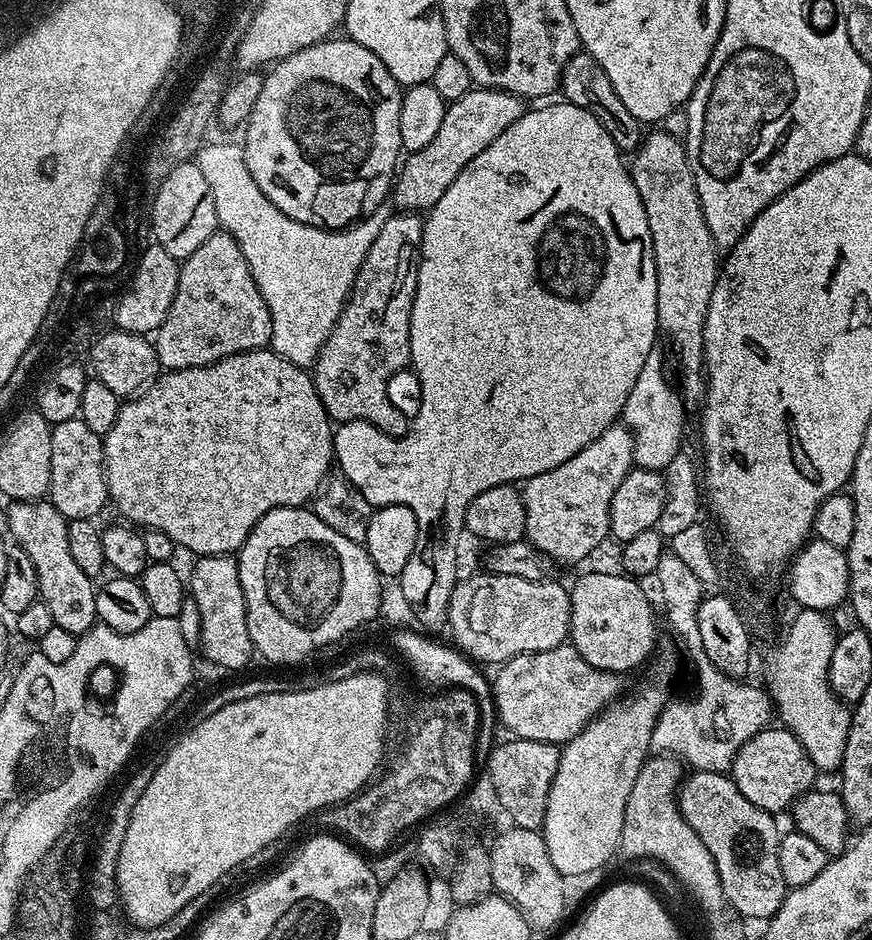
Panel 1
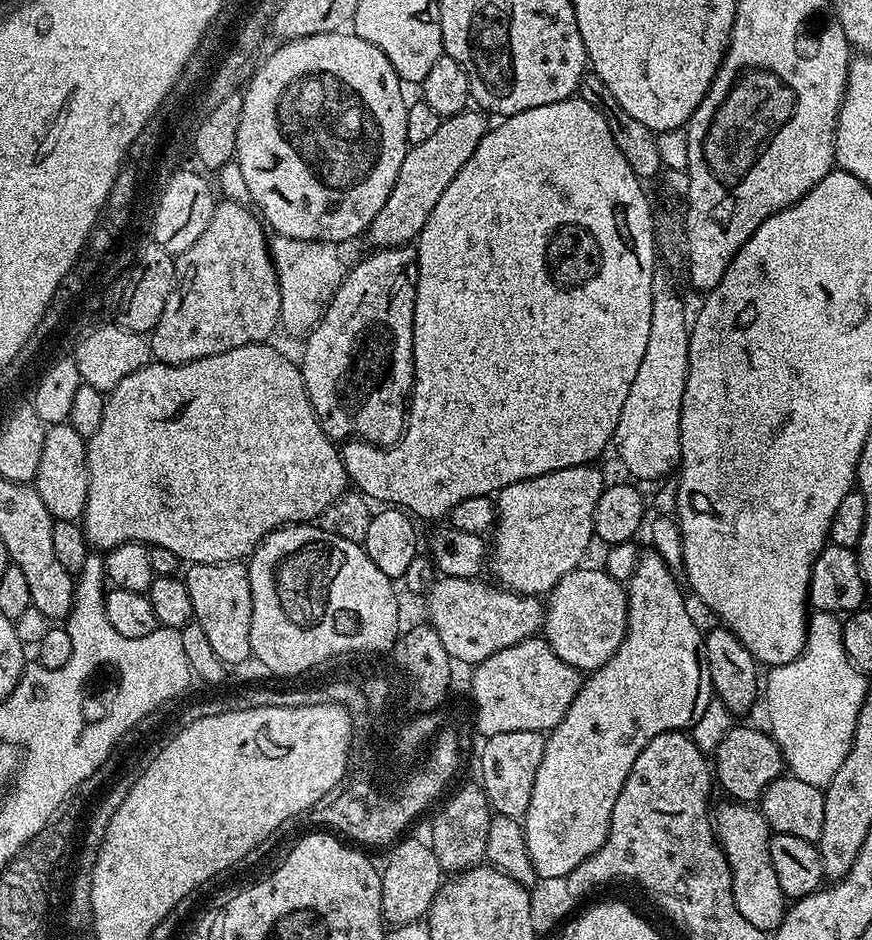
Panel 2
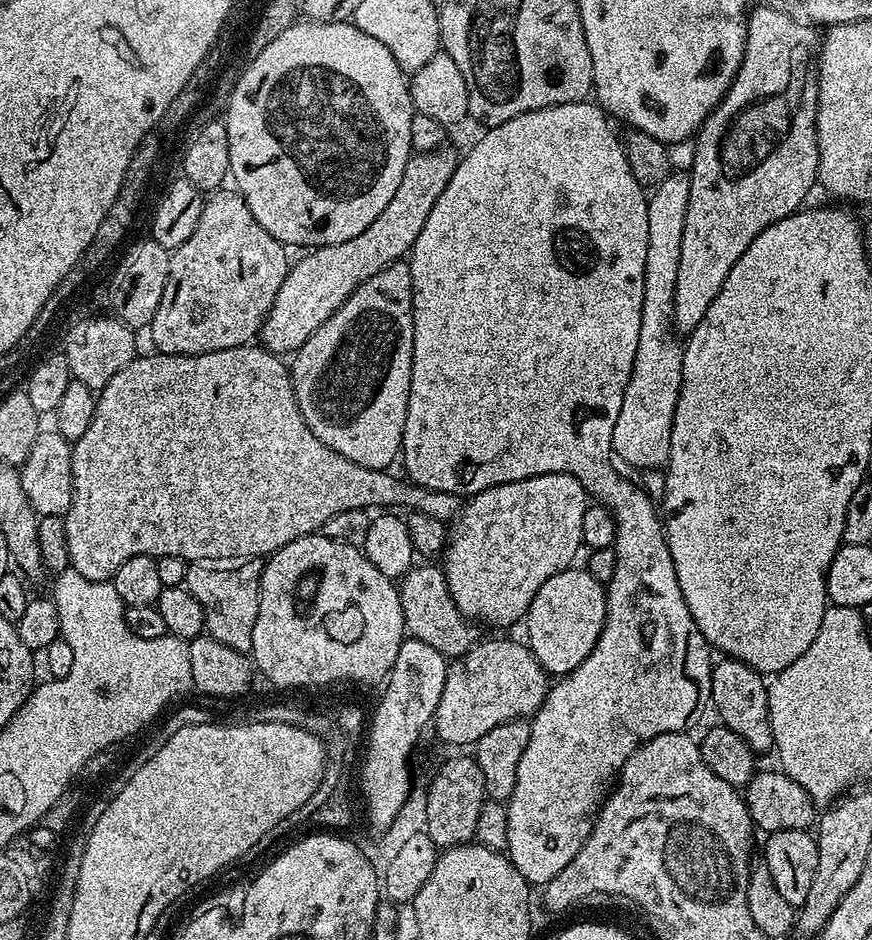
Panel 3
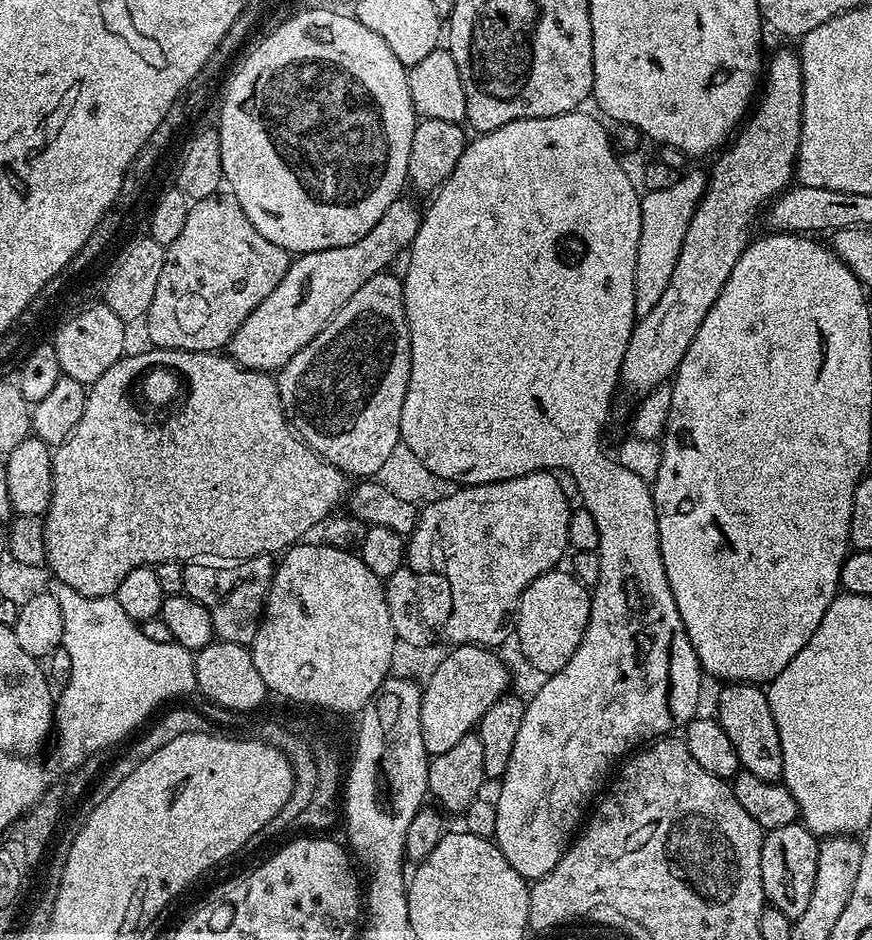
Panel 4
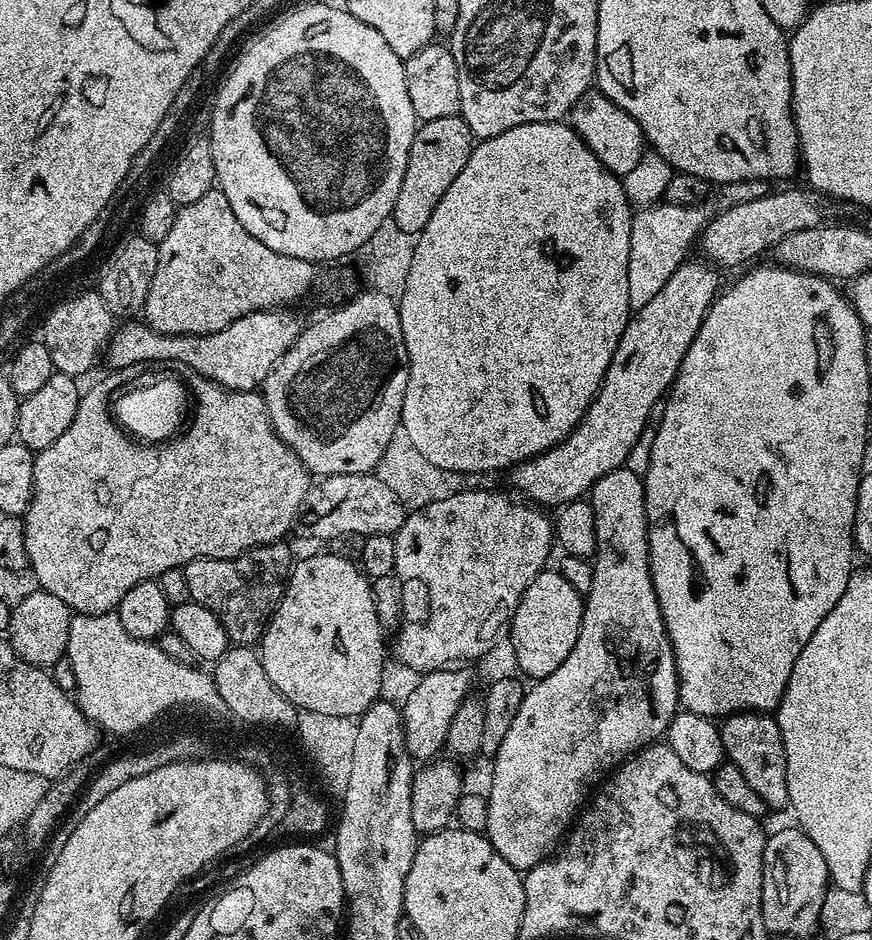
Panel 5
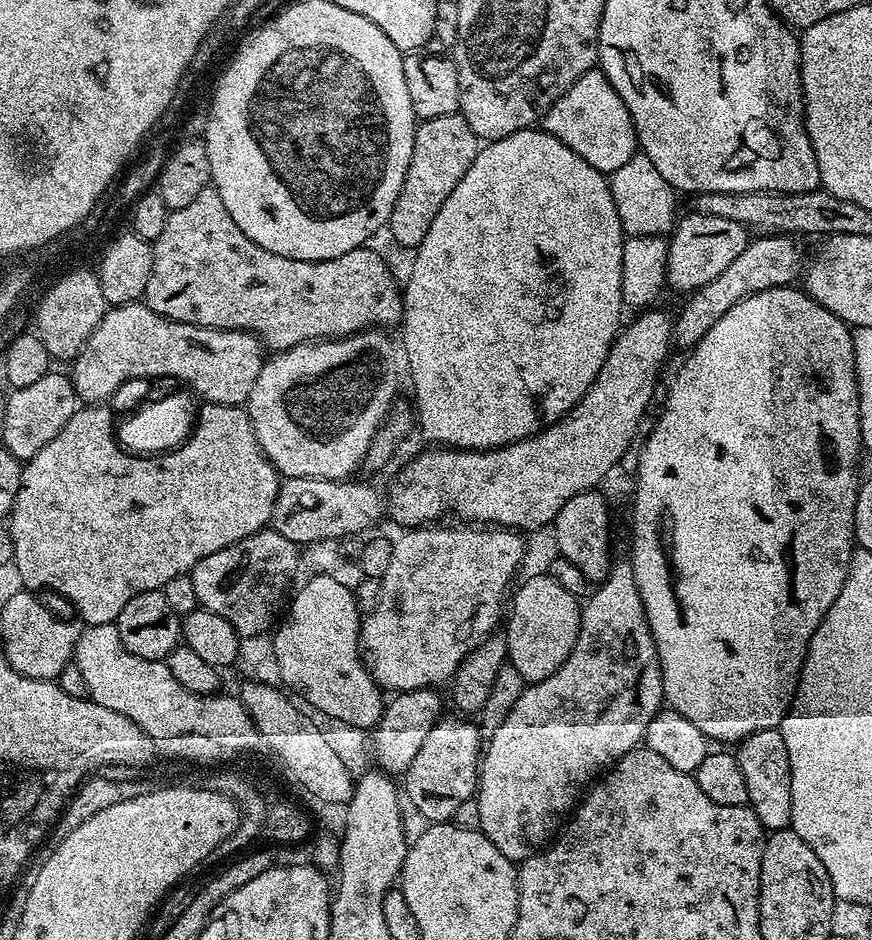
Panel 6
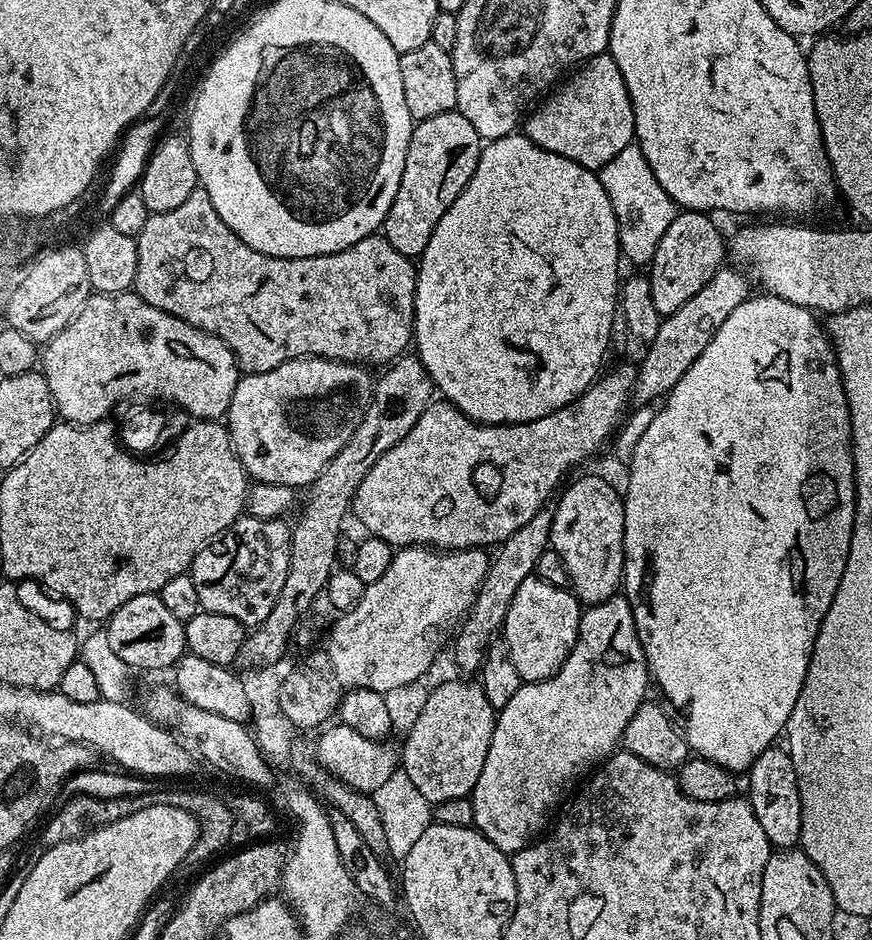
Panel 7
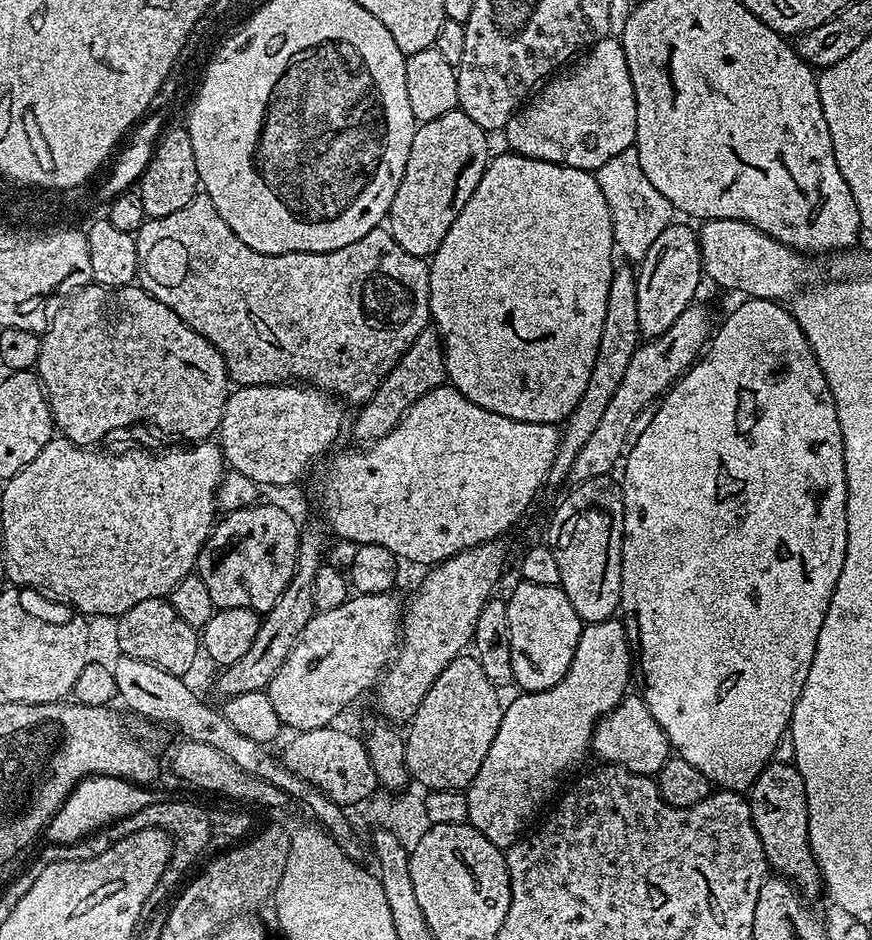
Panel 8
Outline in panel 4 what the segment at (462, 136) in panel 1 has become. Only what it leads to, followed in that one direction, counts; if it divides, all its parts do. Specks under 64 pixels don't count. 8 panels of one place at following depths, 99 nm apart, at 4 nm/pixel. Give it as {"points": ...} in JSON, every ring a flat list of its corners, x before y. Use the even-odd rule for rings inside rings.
{"points":[[401,198,392,203,390,210,386,210,382,218,378,218,374,230,370,230,366,238,358,238,358,242,350,242,350,246,299,253,289,263,282,282,278,282,278,286,270,290,270,294,266,294,262,302,258,302,258,306,249,314,246,322,238,326,234,338,230,338,228,343,227,355,237,360,242,367,255,372,279,373,280,369,286,366,286,362,290,362,290,358,294,358,294,354,298,354,302,346,309,344,336,317,338,310,342,310,342,306,346,306,346,302,350,302,350,298,354,298,354,294,358,294,358,290,362,290,362,286,370,282,370,278,391,269,393,267,391,264,399,256,401,259,407,253,418,234,421,215,421,205,418,206,407,198]]}

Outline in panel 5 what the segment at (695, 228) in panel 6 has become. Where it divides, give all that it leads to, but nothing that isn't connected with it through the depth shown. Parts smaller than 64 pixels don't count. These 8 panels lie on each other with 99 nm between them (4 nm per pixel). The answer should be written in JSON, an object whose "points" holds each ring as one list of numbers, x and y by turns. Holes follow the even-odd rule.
{"points":[[807,186,788,188,785,192,772,192,769,196,756,196,745,204,736,204,733,208,718,213,717,216,715,213,698,237,698,248,705,252,703,255,713,265,721,269,736,268,744,263,747,265,752,262,747,260,752,260,763,252,771,253,776,244,786,238,786,234,798,234,798,230,821,227,829,219,828,211,832,207,834,204,829,197]]}

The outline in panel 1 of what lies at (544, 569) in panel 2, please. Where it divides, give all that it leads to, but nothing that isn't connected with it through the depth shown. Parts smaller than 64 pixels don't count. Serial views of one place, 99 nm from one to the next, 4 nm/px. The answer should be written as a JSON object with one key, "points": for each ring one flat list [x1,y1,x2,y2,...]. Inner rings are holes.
{"points":[[617,422,609,426,604,433,590,446,578,450,570,462,562,462,562,466,554,466,554,470,546,470,546,474,538,474,534,478,523,481,522,491,524,505,528,511,526,518,526,539,539,552,553,562,561,560,564,564,572,564,575,560,584,560,600,543,609,539,610,533,610,500,614,498,614,490,622,486,622,478,631,472,634,463,632,431,623,423]]}

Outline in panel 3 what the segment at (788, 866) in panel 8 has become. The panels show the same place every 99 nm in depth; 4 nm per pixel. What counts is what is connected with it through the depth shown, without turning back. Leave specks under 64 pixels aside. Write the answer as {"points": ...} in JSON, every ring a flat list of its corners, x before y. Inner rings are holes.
{"points":[[720,658,712,665,710,678,711,707,720,715,719,723,734,730,757,754,771,753,774,748,774,730,768,717,768,684,765,677,740,660]]}

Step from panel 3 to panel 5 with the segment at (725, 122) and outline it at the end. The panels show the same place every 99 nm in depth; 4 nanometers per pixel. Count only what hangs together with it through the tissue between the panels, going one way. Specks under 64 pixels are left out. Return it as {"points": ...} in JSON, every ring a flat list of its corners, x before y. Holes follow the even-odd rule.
{"points":[[695,258,685,260,678,266,678,270,674,270,674,274,670,274,670,279,667,280,666,286,662,286,661,292,651,302,646,302,646,306,635,309,629,316,626,330,622,330,622,338,618,338,618,350,614,350,614,358,610,358,610,366,602,378,600,388,574,431,558,446,524,460,511,469,512,484,521,492,519,495,525,501,548,510,555,509,591,493,592,487,607,472,615,472,617,468,625,467,630,450,634,449,634,444,644,428,649,427,651,420,648,419,651,418,652,411,654,416,668,389,676,381,676,375,682,366,682,358,686,358,690,342,694,342,708,308,721,291,722,283,720,284,719,276,721,273,711,263,700,260]]}

